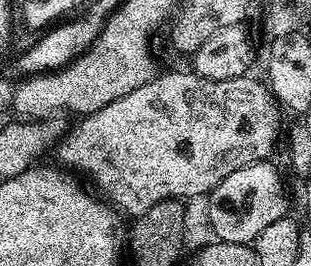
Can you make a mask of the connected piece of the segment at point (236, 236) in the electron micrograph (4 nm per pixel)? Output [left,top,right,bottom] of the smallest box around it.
[206,162,288,244]

